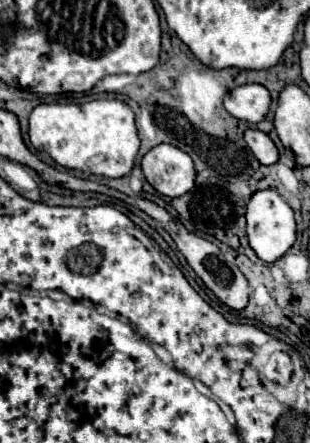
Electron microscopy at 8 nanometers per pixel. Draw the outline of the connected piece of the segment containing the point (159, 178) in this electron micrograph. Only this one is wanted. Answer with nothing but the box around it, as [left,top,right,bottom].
[141,143,195,197]

